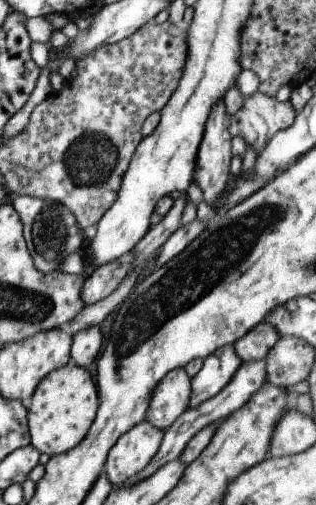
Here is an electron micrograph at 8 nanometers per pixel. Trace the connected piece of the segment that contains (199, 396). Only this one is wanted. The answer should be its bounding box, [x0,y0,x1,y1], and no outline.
[189,344,242,408]

